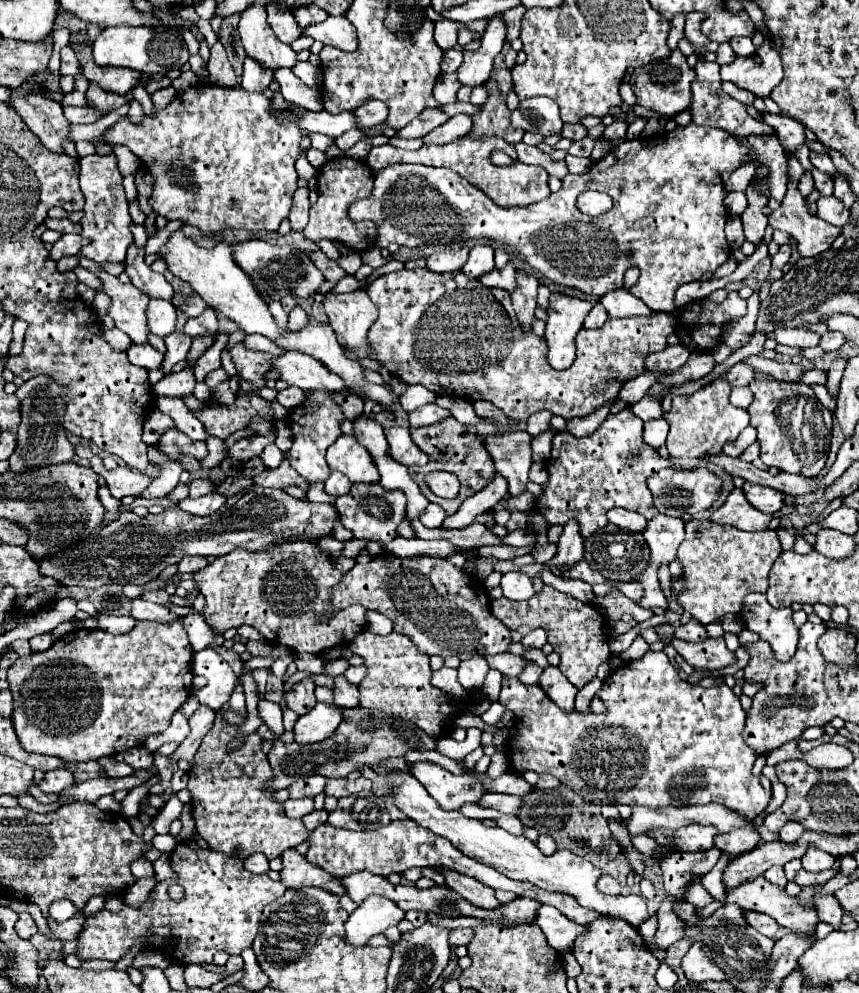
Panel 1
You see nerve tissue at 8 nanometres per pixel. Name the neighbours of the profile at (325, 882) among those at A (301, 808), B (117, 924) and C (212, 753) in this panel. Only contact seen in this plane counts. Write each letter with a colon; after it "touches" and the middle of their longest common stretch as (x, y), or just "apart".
A: apart
B: touches (283, 885)
C: touches (286, 850)

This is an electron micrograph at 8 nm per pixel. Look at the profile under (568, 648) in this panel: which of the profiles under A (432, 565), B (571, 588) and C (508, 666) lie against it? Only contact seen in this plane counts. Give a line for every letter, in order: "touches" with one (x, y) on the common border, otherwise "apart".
A: touches (497, 617)
B: touches (567, 593)
C: apart

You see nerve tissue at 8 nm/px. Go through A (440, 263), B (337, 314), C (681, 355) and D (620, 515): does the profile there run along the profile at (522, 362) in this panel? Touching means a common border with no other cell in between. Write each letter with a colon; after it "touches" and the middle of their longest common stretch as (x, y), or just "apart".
A: touches (442, 273)
B: touches (373, 321)
C: touches (648, 354)
D: apart

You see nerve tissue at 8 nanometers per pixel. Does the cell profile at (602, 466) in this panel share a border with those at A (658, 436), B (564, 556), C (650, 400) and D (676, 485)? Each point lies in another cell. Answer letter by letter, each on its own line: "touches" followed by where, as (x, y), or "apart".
A: touches (643, 439)
B: touches (578, 526)
C: touches (635, 415)
D: touches (650, 490)

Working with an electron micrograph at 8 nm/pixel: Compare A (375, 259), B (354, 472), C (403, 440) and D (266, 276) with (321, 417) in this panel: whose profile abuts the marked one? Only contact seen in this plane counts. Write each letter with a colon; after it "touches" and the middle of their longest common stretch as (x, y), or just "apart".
A: apart
B: touches (327, 449)
C: apart
D: apart

